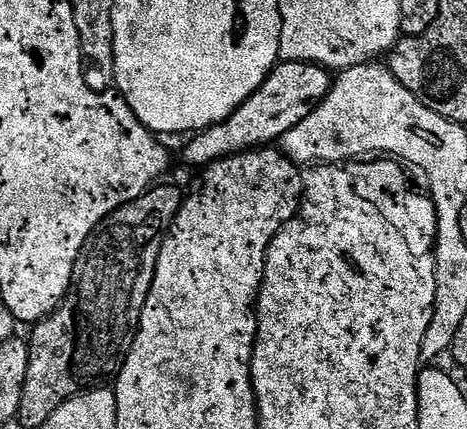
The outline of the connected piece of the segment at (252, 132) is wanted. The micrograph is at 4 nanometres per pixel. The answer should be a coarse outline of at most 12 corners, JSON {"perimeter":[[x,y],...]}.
{"perimeter":[[285,60],[184,156],[207,166],[275,145],[328,97],[318,64]]}

